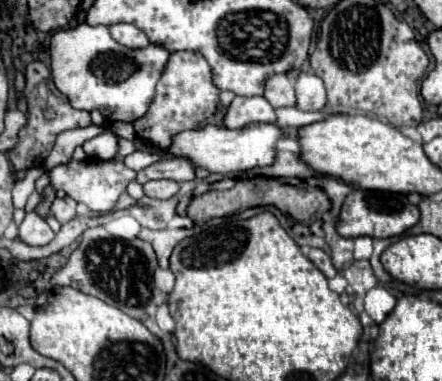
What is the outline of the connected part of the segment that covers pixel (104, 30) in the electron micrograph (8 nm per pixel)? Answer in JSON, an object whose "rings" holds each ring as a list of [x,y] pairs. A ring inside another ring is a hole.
{"rings":[[[82,23],[82,25],[76,25],[74,29],[56,31],[50,41],[50,67],[52,67],[52,79],[54,79],[56,89],[68,97],[68,101],[74,109],[84,109],[84,111],[96,109],[110,123],[136,121],[148,111],[148,107],[154,99],[156,83],[158,83],[168,59],[170,59],[170,51],[164,45],[150,43],[144,49],[128,49],[128,47],[116,43],[110,37],[108,27],[104,27],[104,25],[92,27],[88,23]]]}

